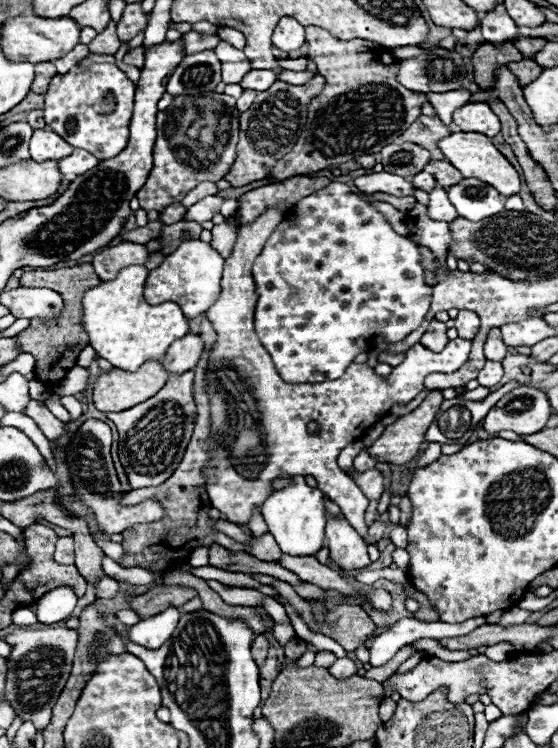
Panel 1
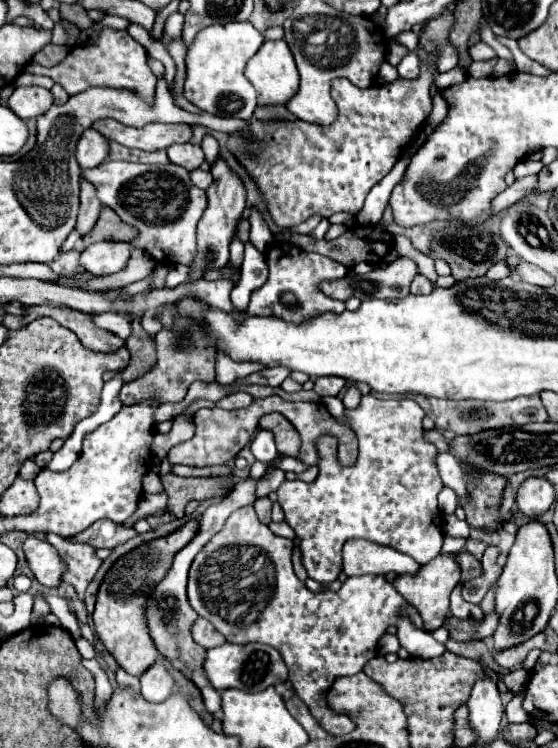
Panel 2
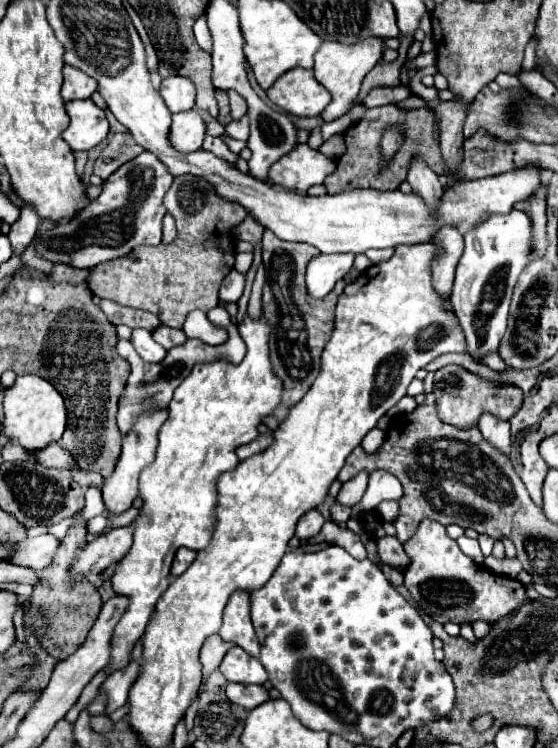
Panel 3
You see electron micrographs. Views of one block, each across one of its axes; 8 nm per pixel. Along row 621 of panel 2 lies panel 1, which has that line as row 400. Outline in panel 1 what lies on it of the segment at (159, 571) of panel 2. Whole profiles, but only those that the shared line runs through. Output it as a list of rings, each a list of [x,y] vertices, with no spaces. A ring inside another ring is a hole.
[[[148,360],[136,372],[108,370],[94,380],[94,406],[100,412],[122,412],[154,396],[168,380],[170,372],[158,362]]]

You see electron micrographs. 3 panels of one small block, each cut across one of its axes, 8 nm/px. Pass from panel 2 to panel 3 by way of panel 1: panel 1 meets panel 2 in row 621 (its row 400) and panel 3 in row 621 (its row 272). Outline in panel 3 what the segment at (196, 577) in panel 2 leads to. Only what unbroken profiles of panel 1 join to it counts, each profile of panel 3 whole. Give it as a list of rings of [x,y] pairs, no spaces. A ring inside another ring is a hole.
[[[236,590],[226,608],[224,608],[224,624],[218,632],[224,640],[230,640],[244,648],[248,654],[258,656],[260,644],[250,620],[250,598],[246,590]]]

